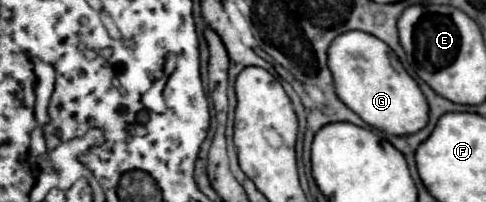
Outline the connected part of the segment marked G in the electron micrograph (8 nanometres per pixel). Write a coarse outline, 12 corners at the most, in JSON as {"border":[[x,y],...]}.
{"border":[[350,30],[328,48],[336,96],[368,126],[418,132],[428,104],[392,50]]}

